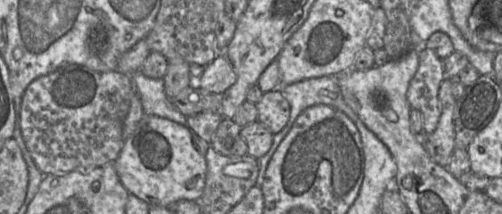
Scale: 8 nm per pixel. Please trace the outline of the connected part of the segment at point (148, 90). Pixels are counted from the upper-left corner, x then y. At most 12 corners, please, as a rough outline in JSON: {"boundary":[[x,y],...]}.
{"boundary":[[131,75],[145,115],[187,127],[165,93],[163,79]]}

